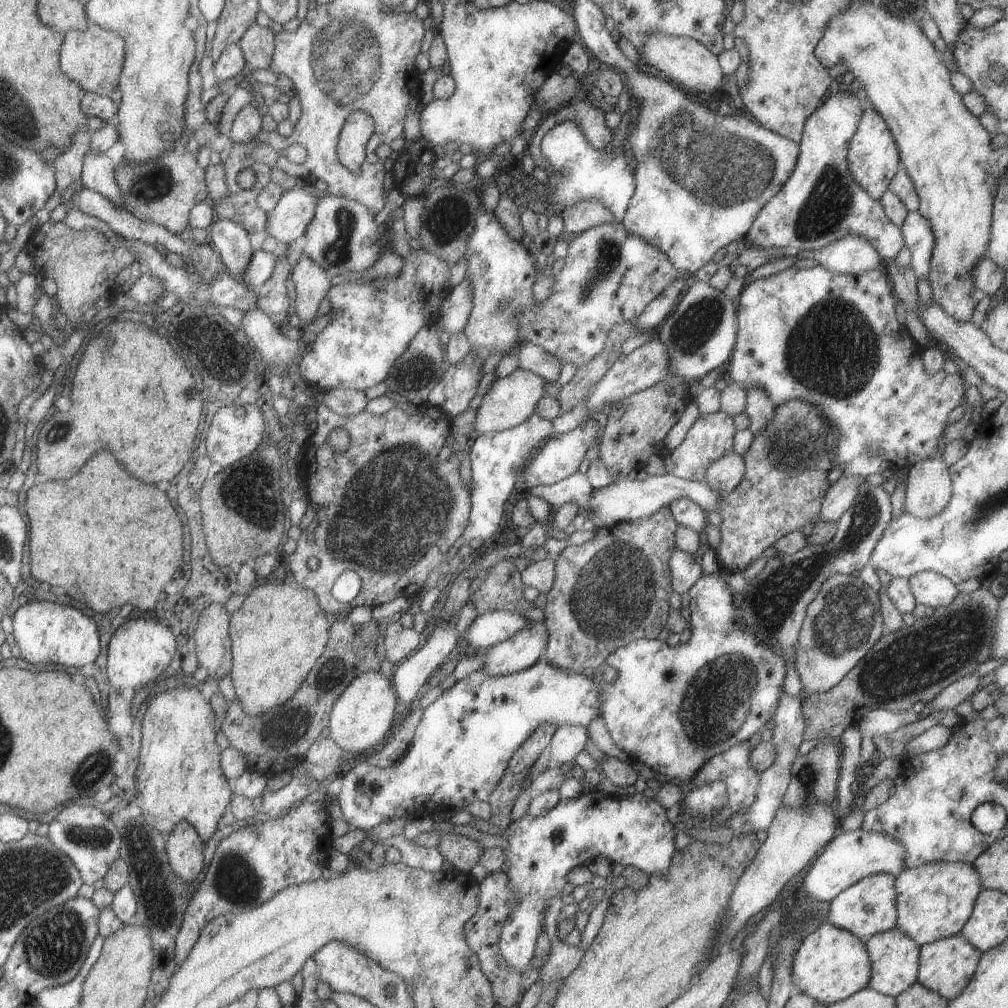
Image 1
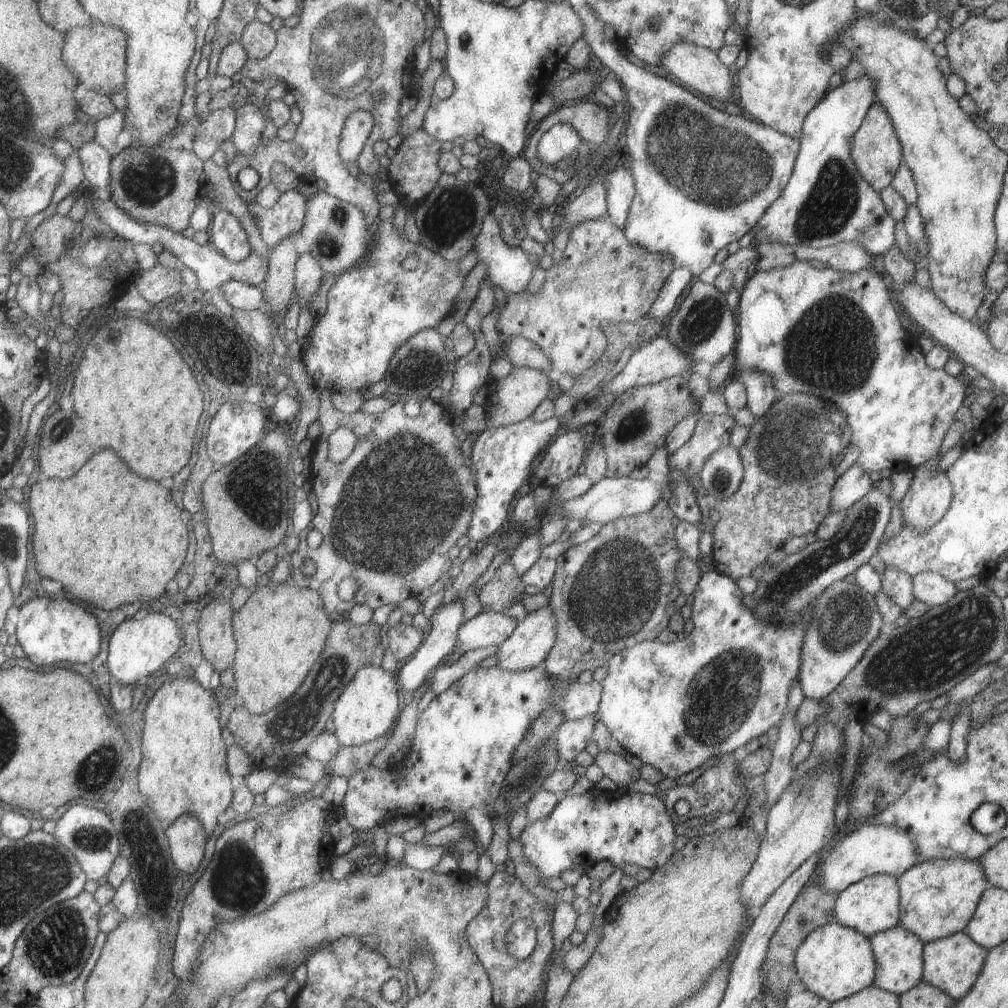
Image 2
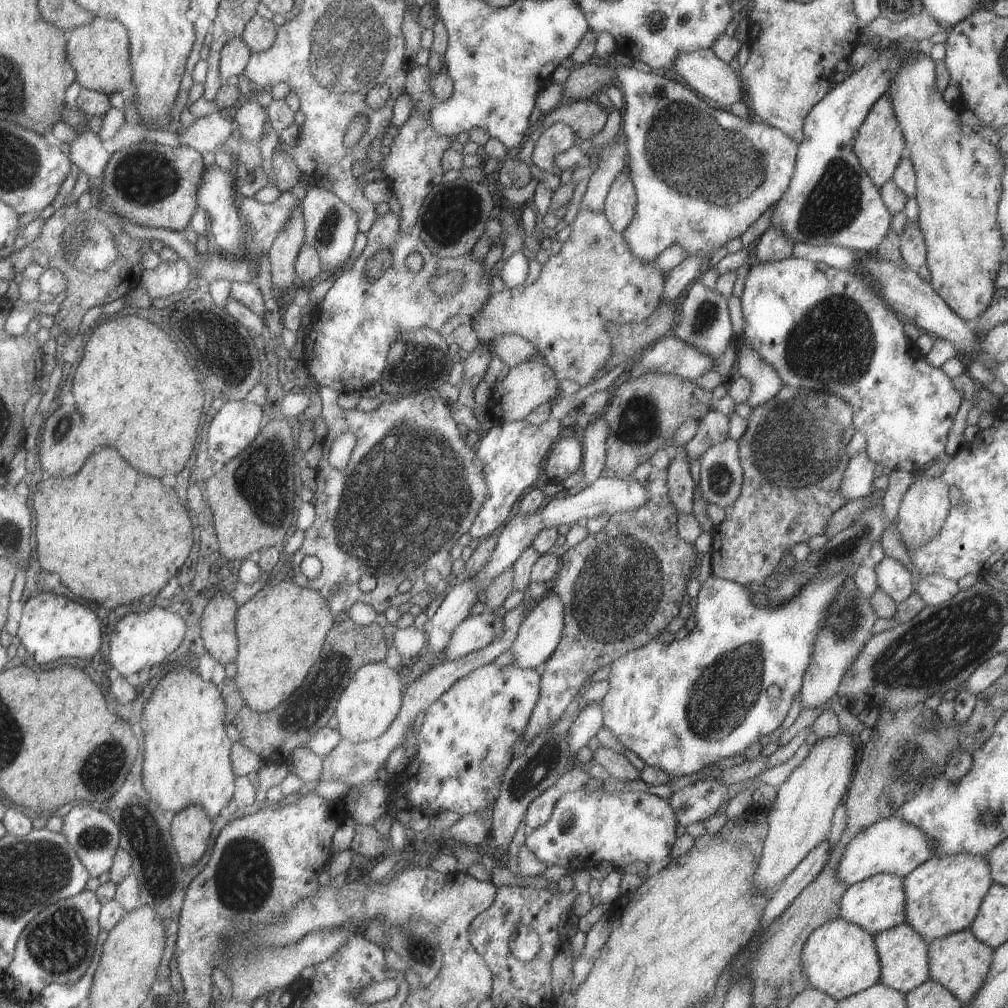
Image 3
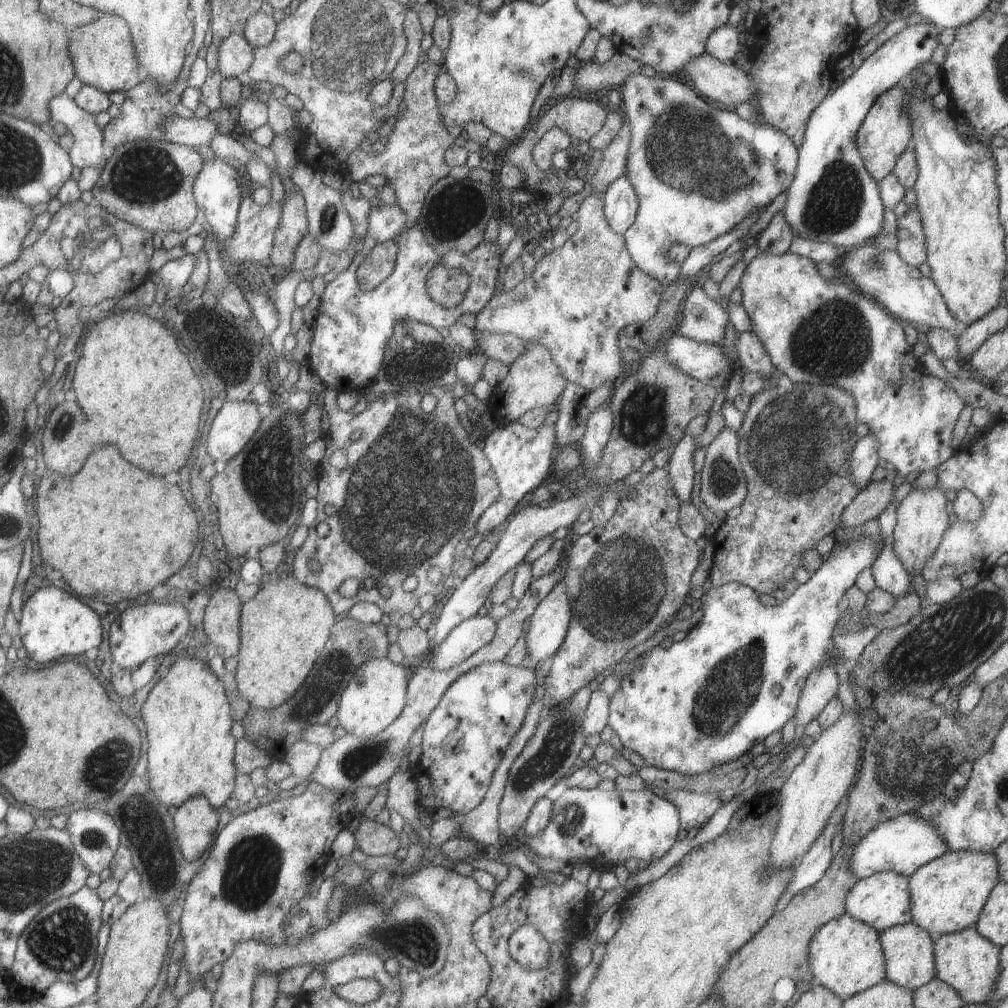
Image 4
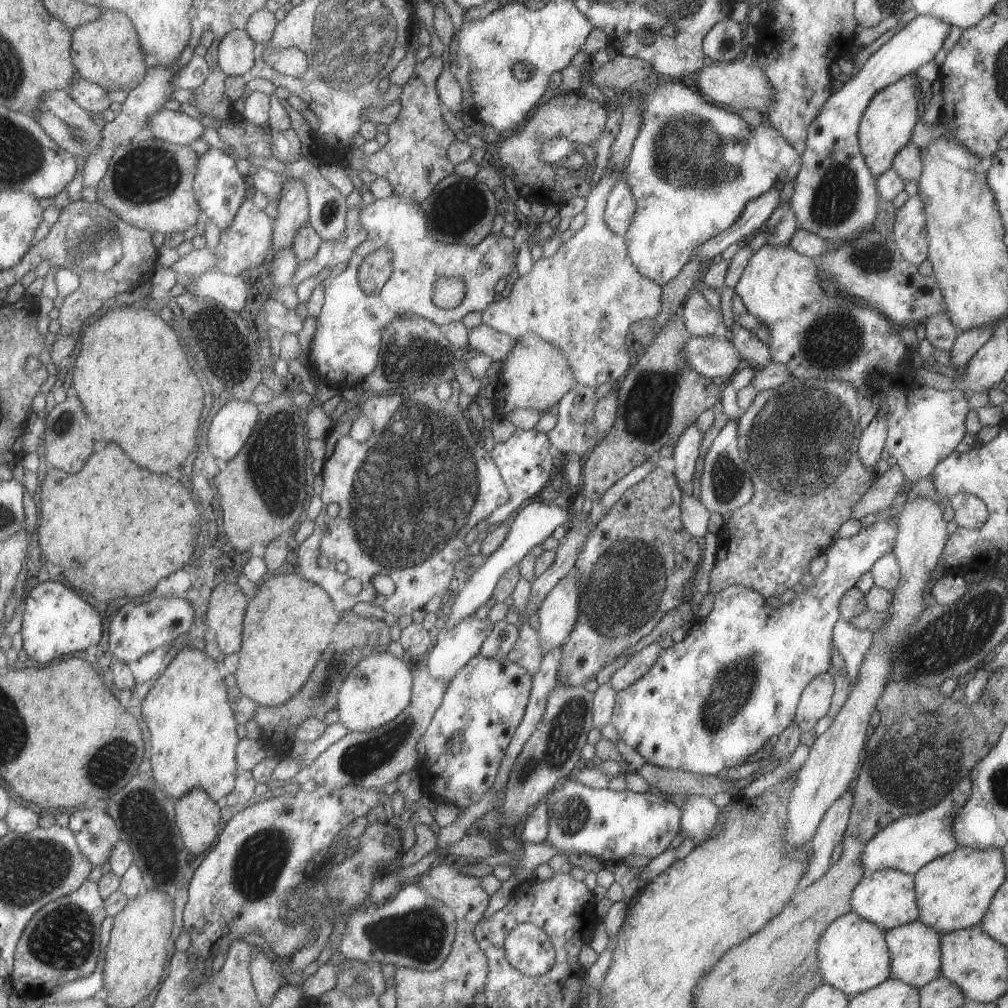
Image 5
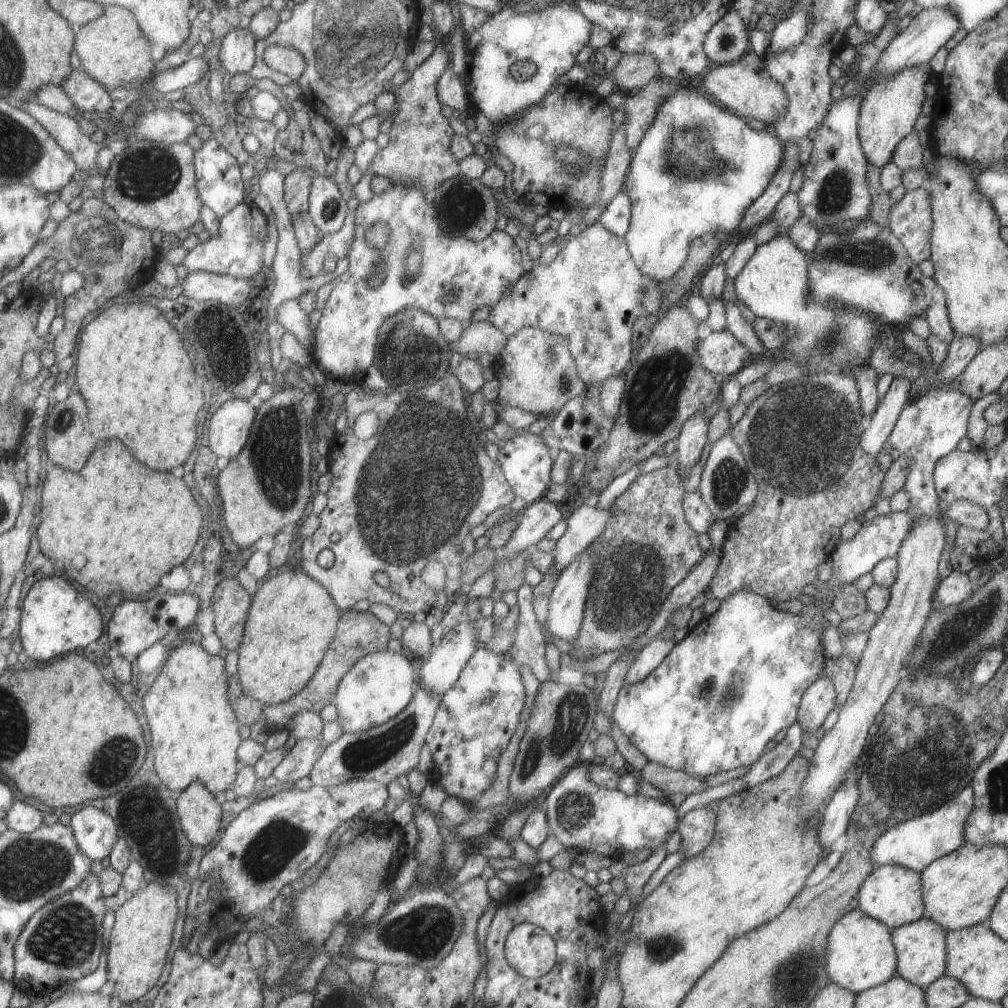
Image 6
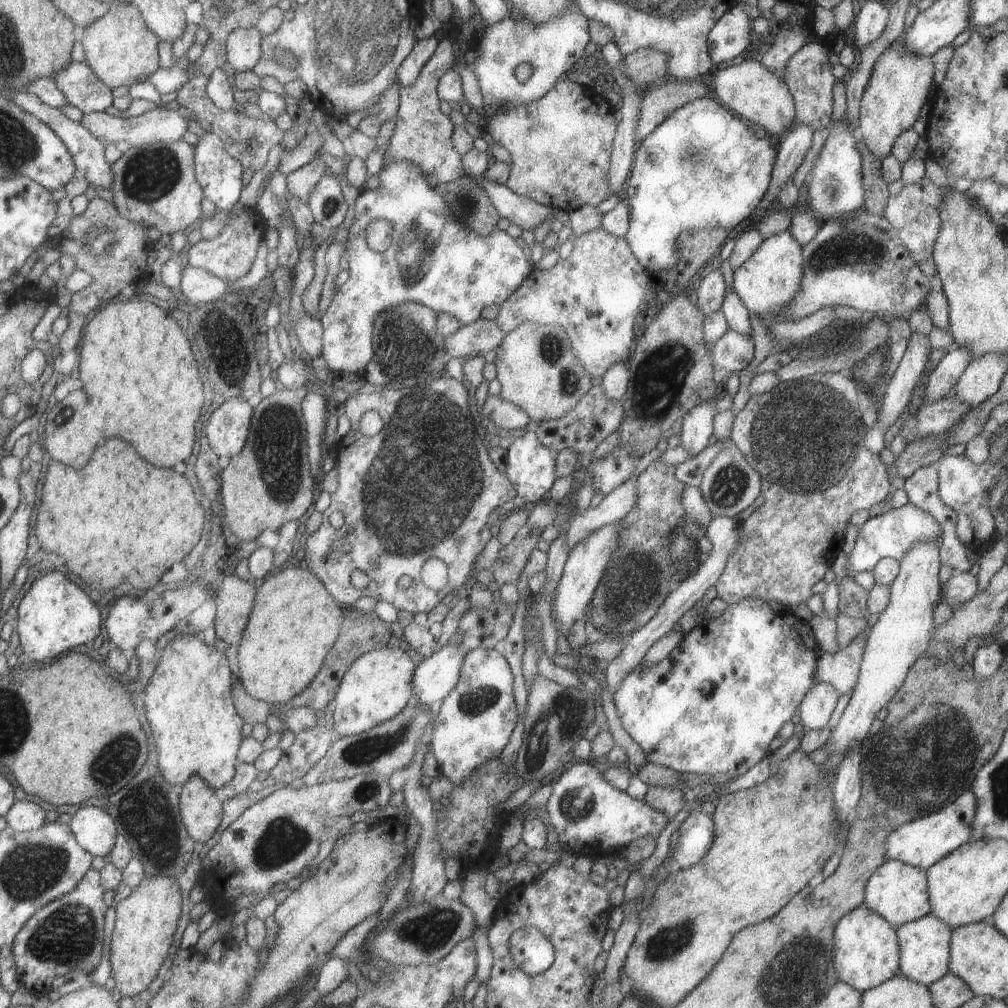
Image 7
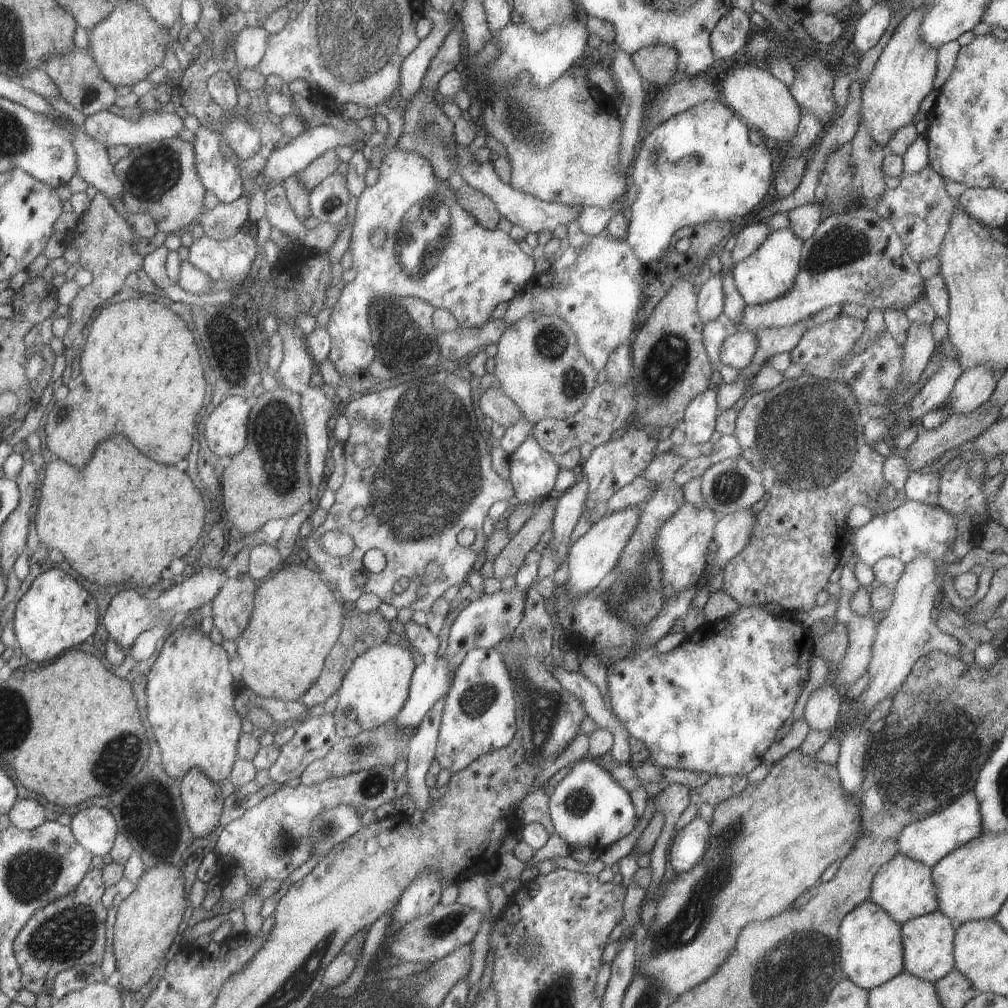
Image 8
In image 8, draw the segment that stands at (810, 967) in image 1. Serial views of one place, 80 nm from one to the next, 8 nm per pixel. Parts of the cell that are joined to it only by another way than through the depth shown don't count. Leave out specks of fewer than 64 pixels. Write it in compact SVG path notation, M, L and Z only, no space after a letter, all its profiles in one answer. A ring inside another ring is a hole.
M869 898L841 919L838 926L838 949L843 974L866 991L887 982L904 970L900 924Z

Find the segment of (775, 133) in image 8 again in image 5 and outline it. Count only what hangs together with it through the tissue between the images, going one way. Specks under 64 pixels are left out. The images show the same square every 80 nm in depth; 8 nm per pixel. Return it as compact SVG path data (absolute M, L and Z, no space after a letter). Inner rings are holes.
M747 47L742 60L729 62L709 61L696 72L697 84L700 94L707 100L713 100L715 104L729 106L733 110L741 108L753 108L759 114L768 111L770 102L774 98L774 90L768 78L763 74L759 66L755 50Z

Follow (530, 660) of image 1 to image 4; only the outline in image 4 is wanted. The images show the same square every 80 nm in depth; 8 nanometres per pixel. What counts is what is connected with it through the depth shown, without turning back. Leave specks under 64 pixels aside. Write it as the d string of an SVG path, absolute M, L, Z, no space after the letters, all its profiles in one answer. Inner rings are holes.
M559 581L525 624L526 647L534 664L553 656L565 638L571 618L566 586Z

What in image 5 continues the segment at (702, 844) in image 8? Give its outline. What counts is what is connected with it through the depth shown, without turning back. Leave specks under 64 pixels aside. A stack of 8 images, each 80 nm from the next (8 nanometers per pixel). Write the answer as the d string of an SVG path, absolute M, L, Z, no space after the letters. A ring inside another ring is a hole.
M691 795L680 798L679 806L682 837L691 838L695 846L708 839L719 814L719 809L711 802L711 796Z

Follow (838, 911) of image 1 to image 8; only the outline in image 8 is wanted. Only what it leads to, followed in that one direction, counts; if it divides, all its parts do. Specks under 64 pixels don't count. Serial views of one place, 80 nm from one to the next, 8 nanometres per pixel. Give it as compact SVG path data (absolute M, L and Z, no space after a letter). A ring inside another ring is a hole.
M898 852L875 872L869 890L869 899L887 911L888 915L900 925L906 920L938 910L931 867L903 855L902 852Z

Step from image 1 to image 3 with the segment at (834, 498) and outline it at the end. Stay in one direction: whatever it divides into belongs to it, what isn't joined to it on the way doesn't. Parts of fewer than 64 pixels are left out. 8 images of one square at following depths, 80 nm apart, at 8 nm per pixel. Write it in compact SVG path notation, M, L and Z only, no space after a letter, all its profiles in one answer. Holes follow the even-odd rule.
M865 448L848 458L847 466L840 480L840 491L845 500L858 499L867 496L873 482L873 467Z

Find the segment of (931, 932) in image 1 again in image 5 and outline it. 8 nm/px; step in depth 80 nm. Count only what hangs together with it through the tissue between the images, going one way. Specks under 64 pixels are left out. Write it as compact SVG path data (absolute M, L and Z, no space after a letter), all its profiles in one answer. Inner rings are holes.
M959 847L924 864L914 875L918 919L939 934L979 925L991 897L1006 878L1001 849Z

